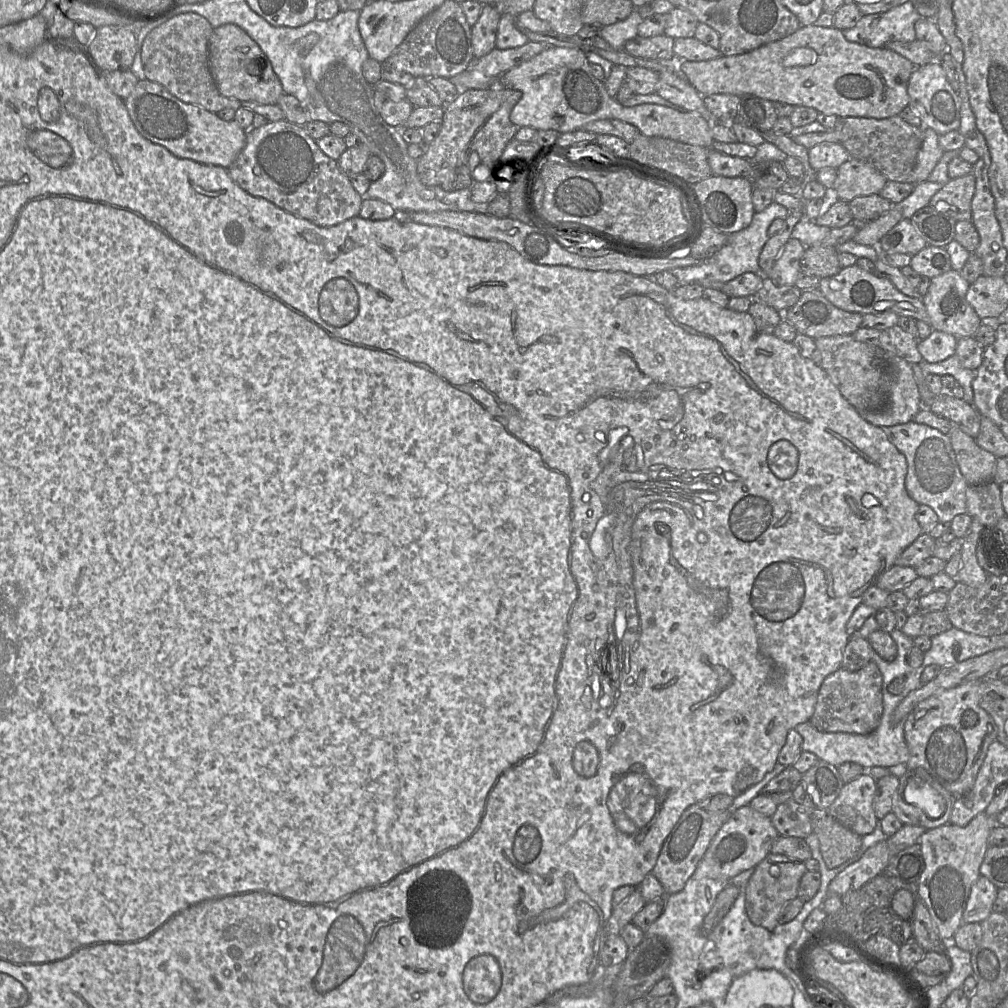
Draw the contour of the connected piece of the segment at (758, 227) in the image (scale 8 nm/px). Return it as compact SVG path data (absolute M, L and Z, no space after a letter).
M774 201L761 212L755 212L750 225L738 232L726 234L726 243L710 258L700 260L701 263L684 268L674 268L670 272L680 284L699 283L704 288L709 285L724 285L746 272L760 273L758 259L767 242L768 228L774 219L785 220L789 210Z

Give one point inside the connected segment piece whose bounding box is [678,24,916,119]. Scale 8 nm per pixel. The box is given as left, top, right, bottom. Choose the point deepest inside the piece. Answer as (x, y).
(848, 79)

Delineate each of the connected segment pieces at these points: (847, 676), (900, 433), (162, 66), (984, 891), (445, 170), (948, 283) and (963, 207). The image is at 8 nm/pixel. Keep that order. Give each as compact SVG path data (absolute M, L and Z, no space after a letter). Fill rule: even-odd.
M873 660L858 671L839 668L822 682L809 722L821 732L871 733L882 720L882 683L882 673Z
M914 420L882 429L906 458L905 488L914 501L933 509L941 523L950 523L956 515L967 513L966 489L969 484L959 469L948 435Z
M195 12L180 13L145 36L139 55L146 79L163 85L183 102L193 103L217 113L225 108L238 109L241 101L223 96L211 75L208 57L213 29L205 17Z
M980 875L972 885L963 912L963 923L981 923L993 911L998 888L986 877Z
M499 78L496 85L488 89L461 89L453 102L445 104L438 135L428 145L427 151L417 159L417 173L421 182L453 192L471 188L474 182L488 178L505 147L515 137L518 127L510 121L510 113L521 97L522 92L519 90L501 87Z
M950 270L930 280L928 291L923 296L923 303L930 317L930 326L957 338L974 338L982 320L973 307L967 302L966 294L970 284L959 271Z
M973 173L950 179L934 196L929 205L945 209L945 213L958 221L971 221L971 203L975 193Z

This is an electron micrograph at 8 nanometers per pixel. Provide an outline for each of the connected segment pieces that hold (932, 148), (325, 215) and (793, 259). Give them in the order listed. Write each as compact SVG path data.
M923 128L923 143L915 167L906 182L916 185L927 181L943 153L939 145L939 135L931 128Z
M281 120L246 132L245 146L227 171L248 194L264 198L321 227L335 226L359 215L363 197L354 189L337 161L321 151L303 126Z
M791 237L783 247L771 271L764 277L770 278L777 285L795 285L800 274L800 259L805 249L806 247L798 239Z

